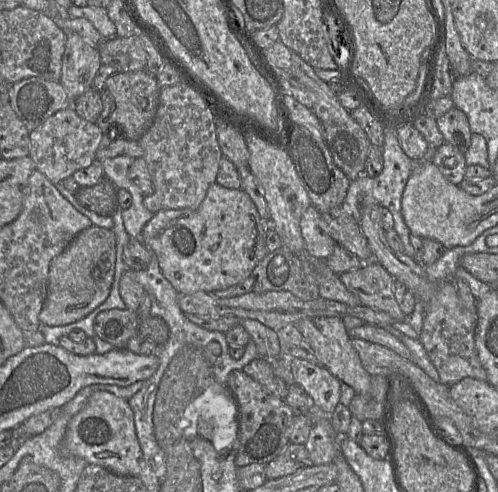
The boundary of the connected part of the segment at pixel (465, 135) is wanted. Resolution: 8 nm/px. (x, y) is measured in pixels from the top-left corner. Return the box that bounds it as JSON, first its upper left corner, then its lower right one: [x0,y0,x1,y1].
[436,106,472,154]

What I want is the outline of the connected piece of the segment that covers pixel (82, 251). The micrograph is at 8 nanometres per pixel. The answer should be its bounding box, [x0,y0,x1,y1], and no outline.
[41,225,116,326]

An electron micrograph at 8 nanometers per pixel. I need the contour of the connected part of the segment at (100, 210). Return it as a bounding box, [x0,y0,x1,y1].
[75,177,119,216]

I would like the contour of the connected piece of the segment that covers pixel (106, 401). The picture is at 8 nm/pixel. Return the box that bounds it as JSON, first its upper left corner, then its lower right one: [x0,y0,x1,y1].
[62,391,144,476]

